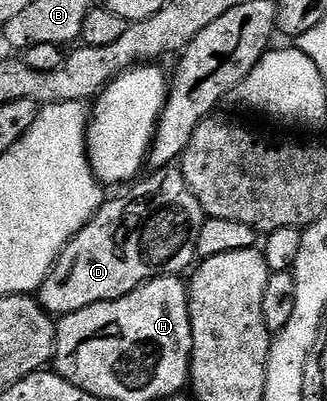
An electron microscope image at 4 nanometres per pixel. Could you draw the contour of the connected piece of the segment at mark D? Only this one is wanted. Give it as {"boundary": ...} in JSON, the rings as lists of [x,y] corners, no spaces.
{"boundary":[[[175,166],[161,168],[151,174],[148,180],[142,180],[134,185],[136,188],[128,196],[120,200],[108,199],[103,203],[95,217],[63,247],[63,253],[49,270],[37,293],[39,305],[52,318],[62,318],[77,310],[85,310],[85,306],[93,306],[97,302],[125,298],[125,294],[137,290],[145,282],[162,276],[179,276],[196,263],[197,238],[205,217],[201,202],[197,202],[189,190],[182,171]]]}

